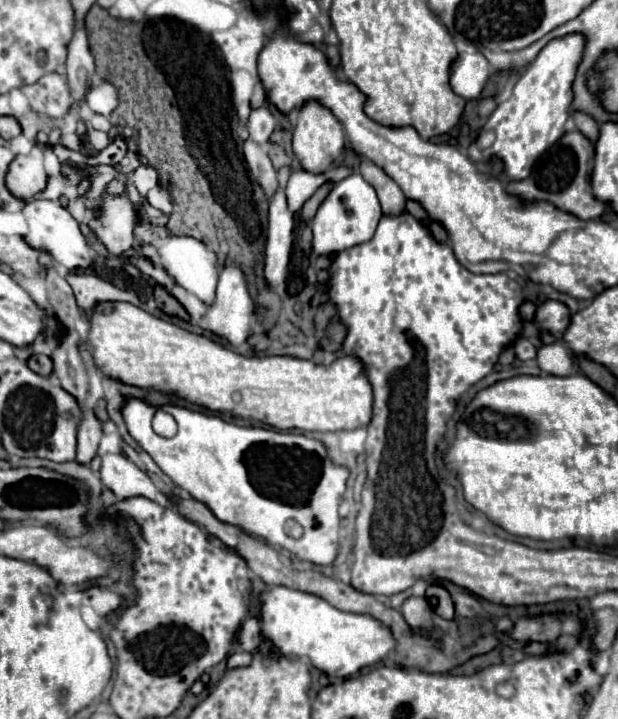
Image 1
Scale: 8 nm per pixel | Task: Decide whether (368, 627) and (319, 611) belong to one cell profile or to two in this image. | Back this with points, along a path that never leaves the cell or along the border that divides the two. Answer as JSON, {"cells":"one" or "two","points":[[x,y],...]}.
{"cells":"one","points":[[343,632]]}

